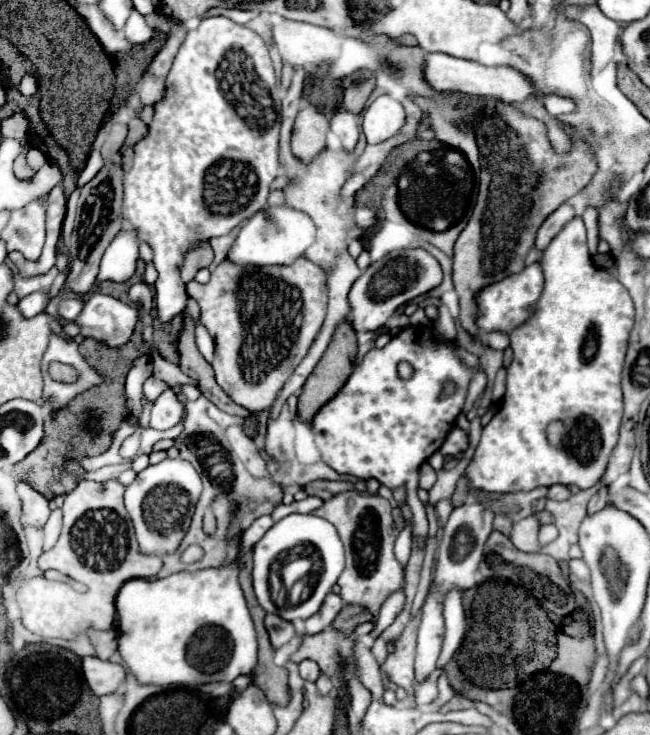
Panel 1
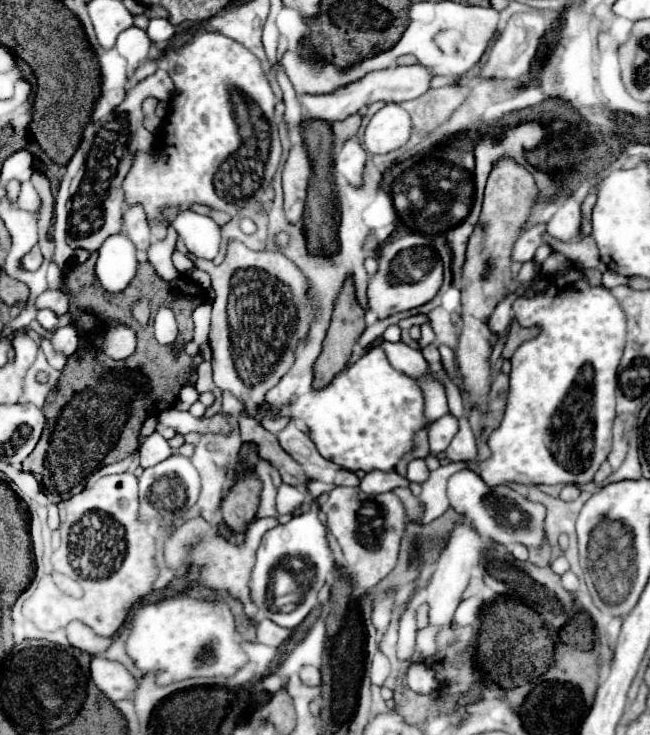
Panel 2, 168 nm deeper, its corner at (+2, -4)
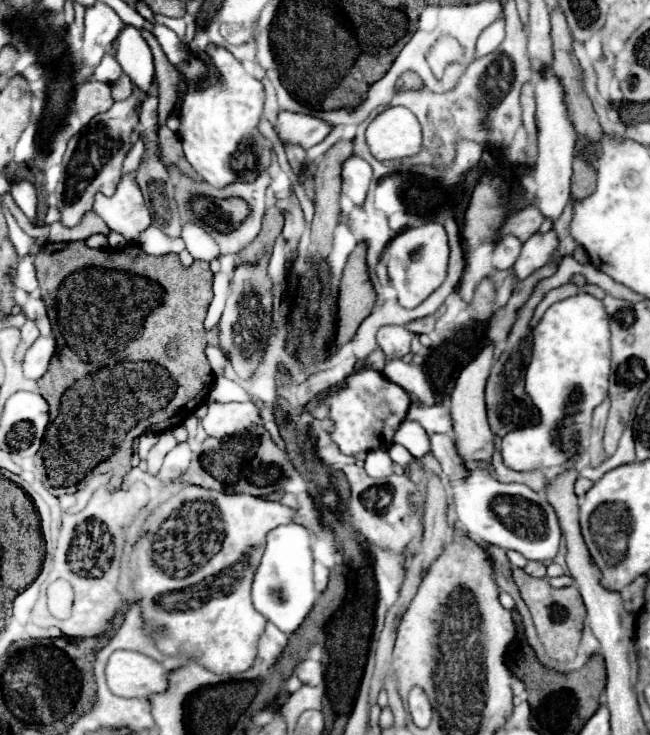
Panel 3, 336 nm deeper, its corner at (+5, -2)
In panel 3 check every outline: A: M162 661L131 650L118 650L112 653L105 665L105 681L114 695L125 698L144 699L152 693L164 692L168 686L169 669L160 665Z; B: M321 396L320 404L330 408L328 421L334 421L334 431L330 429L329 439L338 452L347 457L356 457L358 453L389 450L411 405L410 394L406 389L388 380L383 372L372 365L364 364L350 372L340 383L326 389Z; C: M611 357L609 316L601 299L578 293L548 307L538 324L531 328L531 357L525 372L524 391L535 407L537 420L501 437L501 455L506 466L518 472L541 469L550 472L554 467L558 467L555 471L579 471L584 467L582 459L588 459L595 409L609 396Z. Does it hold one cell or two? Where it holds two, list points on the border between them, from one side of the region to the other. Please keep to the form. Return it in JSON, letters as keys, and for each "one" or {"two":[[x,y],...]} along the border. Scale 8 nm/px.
{"A":"one","B":"one","C":"one"}

